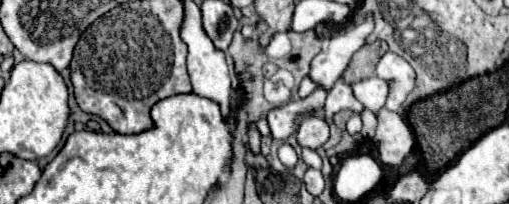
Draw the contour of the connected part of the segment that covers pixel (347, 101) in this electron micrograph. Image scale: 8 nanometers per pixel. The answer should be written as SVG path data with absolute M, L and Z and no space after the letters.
M343 79L337 81L329 91L329 99L325 101L325 117L333 117L341 109L351 109L357 113L363 109L363 105L355 99L351 85Z

